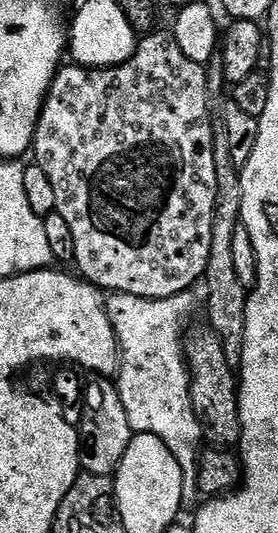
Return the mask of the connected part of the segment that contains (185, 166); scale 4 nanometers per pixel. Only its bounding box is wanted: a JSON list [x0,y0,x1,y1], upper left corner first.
[34,31,218,299]

